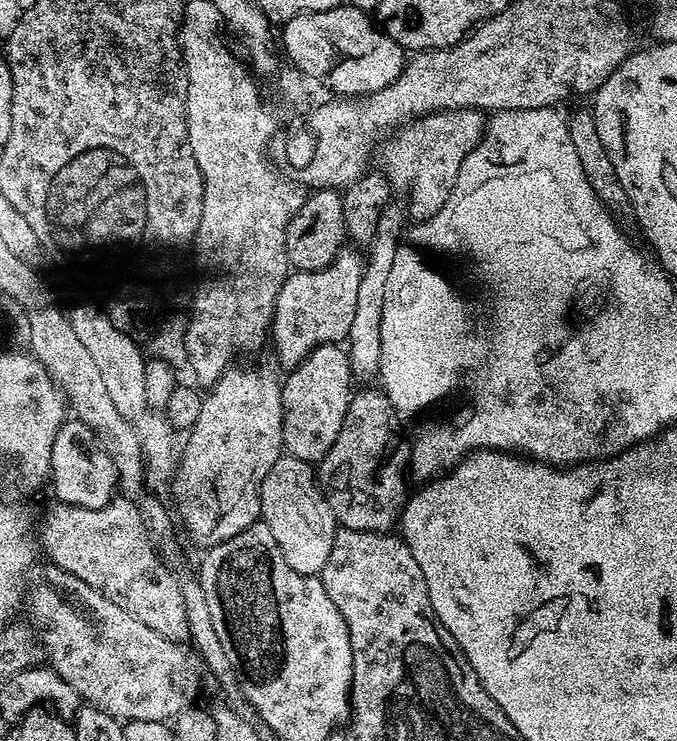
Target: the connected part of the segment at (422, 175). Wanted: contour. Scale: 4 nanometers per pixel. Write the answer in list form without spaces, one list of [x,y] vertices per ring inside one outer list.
[[[457,108],[452,116],[432,116],[432,120],[424,120],[424,124],[416,124],[412,132],[404,132],[400,140],[396,140],[396,156],[384,156],[384,164],[388,164],[388,183],[393,189],[408,192],[408,208],[406,212],[413,221],[429,220],[450,198],[454,190],[454,182],[458,172],[462,170],[462,162],[474,147],[472,124],[483,125],[486,116],[475,108]]]

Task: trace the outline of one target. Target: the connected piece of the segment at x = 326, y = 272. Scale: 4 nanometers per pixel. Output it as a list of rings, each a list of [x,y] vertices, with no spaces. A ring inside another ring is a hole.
[[[351,247],[340,249],[340,255],[330,266],[326,266],[318,272],[293,271],[286,278],[282,290],[278,294],[276,309],[272,315],[272,327],[270,329],[270,344],[276,347],[276,356],[280,359],[279,367],[284,370],[297,368],[311,352],[323,346],[323,344],[340,344],[347,341],[350,334],[350,325],[354,322],[354,306],[358,306],[358,282],[360,281],[361,257],[356,257],[351,252]]]

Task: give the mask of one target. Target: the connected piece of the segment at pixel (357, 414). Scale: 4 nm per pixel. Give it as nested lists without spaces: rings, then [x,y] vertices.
[[[376,386],[361,387],[364,389],[349,402],[342,430],[319,462],[318,483],[340,528],[388,534],[395,529],[392,527],[396,519],[398,524],[406,504],[404,476],[396,464],[409,463],[409,441],[400,433],[401,425],[388,397],[379,387],[372,387]]]

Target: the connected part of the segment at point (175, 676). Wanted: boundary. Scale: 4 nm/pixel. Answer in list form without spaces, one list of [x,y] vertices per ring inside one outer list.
[[[57,567],[45,571],[40,588],[36,588],[36,596],[32,596],[32,616],[36,616],[36,624],[40,624],[40,632],[44,633],[43,644],[48,644],[47,667],[65,680],[85,705],[102,710],[121,722],[168,722],[197,701],[200,668],[184,649],[185,645],[162,638],[162,634],[138,622],[134,614],[126,614],[122,606],[110,602],[98,589],[82,582],[82,578]]]

